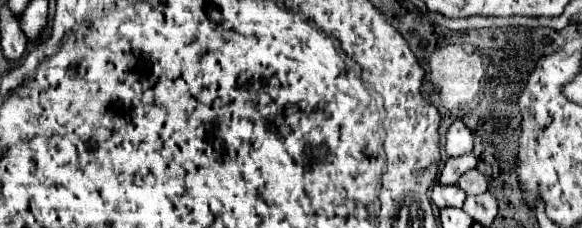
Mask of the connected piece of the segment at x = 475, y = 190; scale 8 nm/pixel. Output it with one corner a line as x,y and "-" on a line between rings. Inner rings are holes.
478,169
466,171
458,179
458,185
462,185
462,189
466,191
466,195
480,195
480,193
484,193
488,189
488,181
486,181
486,177

